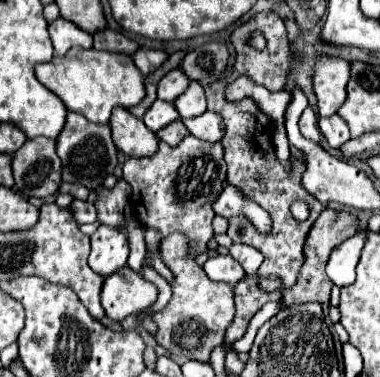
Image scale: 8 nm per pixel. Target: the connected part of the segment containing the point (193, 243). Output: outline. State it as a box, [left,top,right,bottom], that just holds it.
[124,135,226,257]

